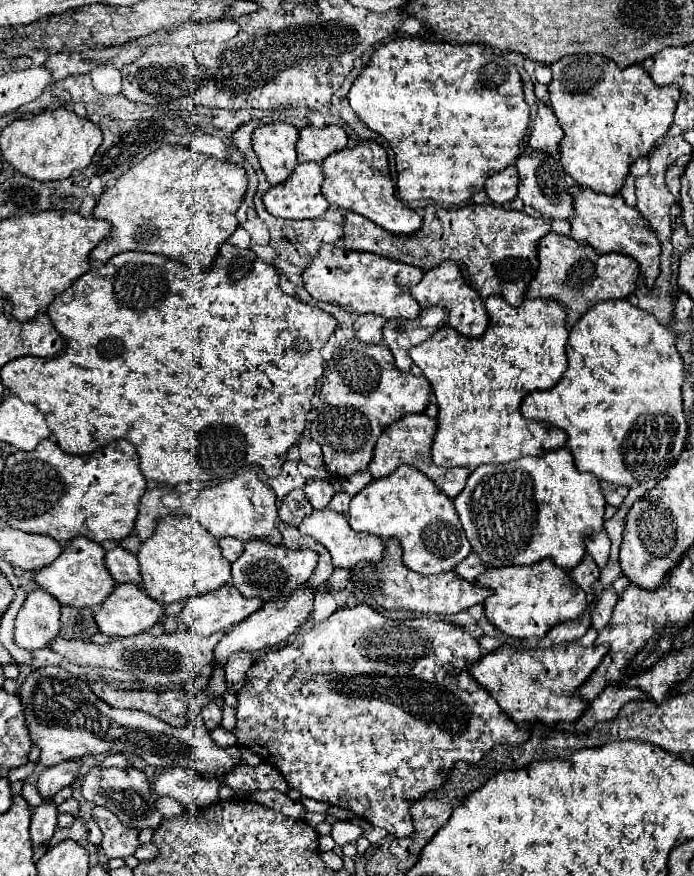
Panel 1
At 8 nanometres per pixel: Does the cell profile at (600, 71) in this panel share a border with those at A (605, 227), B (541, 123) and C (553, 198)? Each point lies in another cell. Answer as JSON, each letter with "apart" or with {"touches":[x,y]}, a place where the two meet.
{"A":{"touches":[597,192]},"B":{"touches":[559,126]},"C":{"touches":[560,163]}}

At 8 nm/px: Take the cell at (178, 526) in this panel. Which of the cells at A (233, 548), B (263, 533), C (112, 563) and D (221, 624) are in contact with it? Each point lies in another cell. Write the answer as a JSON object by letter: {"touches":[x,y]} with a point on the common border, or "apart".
{"A":{"touches":[222,554]},"B":{"touches":[204,528]},"C":{"touches":[138,568]},"D":{"touches":[210,591]}}

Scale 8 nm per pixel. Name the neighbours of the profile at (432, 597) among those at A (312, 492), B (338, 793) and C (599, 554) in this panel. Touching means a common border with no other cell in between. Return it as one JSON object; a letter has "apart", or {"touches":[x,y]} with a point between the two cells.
{"A":"apart","B":{"touches":[434,616]},"C":"apart"}

